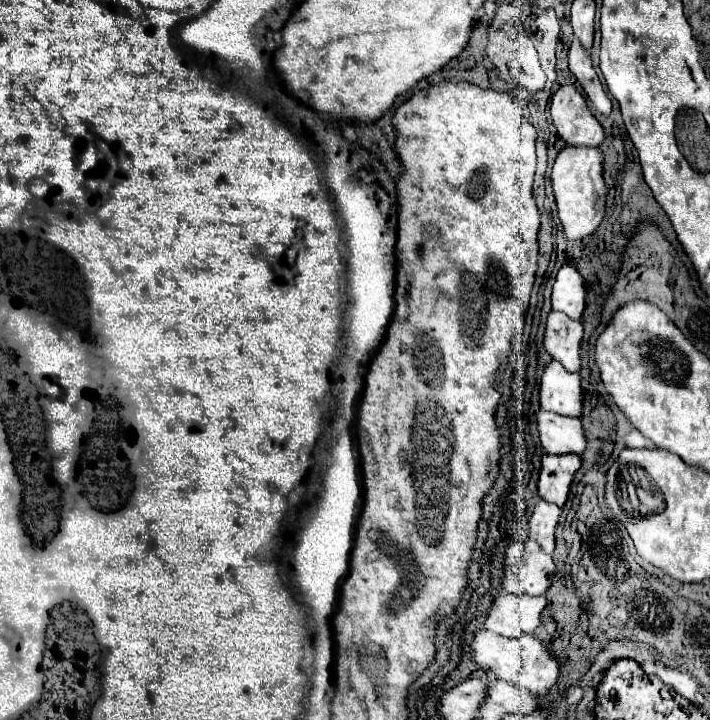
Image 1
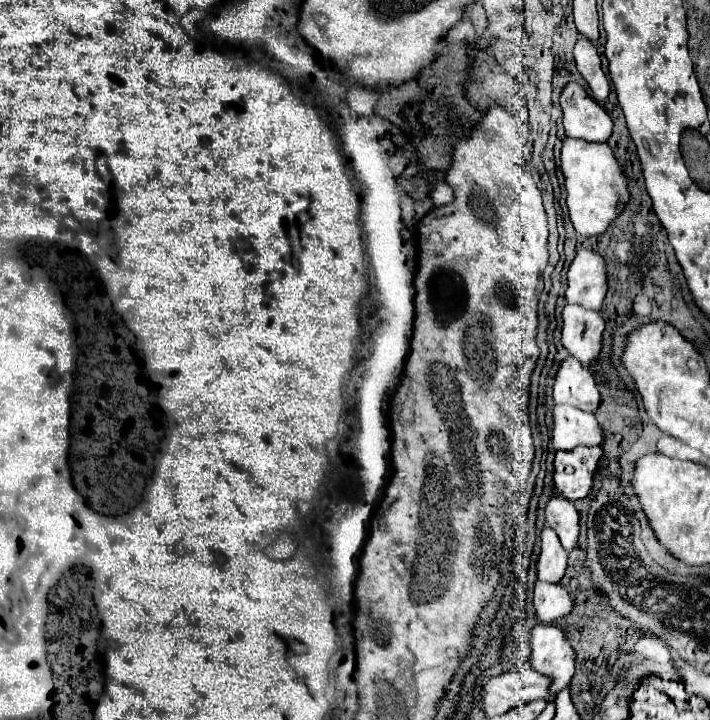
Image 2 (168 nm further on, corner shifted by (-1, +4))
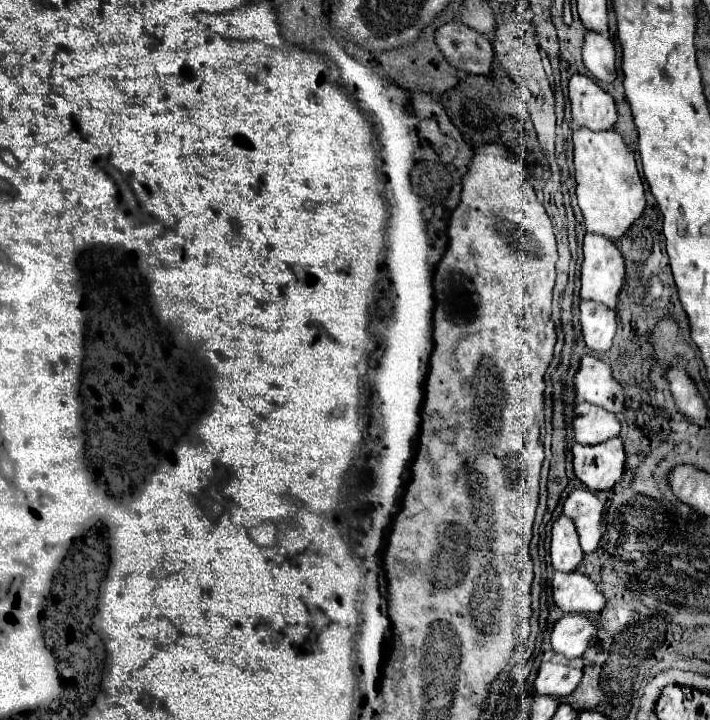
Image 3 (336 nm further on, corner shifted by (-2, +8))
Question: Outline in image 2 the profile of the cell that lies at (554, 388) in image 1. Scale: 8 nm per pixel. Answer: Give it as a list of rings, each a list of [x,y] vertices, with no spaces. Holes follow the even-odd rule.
[[[568,357],[560,363],[552,389],[554,403],[566,403],[582,411],[594,411],[600,403],[600,393],[596,389],[592,373],[574,357]]]

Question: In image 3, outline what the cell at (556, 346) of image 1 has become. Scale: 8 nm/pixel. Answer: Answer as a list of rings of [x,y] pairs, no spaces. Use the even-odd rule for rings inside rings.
[[[581,301],[581,331],[585,345],[597,353],[605,353],[611,349],[613,335],[617,331],[617,313],[607,305],[597,301]]]

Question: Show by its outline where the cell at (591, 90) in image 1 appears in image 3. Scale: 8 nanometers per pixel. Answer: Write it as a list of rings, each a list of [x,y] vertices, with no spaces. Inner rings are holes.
[[[587,31],[585,45],[583,45],[583,61],[585,61],[585,67],[593,73],[593,77],[599,83],[607,85],[607,83],[615,81],[617,53],[615,53],[613,41],[607,35]]]

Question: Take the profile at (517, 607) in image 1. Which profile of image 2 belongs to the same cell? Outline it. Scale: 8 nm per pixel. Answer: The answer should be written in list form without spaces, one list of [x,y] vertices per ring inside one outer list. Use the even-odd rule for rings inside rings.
[[[536,581],[534,587],[534,613],[538,623],[550,623],[570,613],[574,601],[566,589],[552,583]]]

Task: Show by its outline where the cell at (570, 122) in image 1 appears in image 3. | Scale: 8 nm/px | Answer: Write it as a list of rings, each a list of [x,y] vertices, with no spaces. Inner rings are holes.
[[[587,75],[569,79],[573,123],[587,129],[613,129],[617,121],[615,99]]]

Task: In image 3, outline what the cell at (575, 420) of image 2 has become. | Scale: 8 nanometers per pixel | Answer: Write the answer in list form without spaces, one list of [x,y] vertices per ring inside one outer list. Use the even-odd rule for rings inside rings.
[[[591,403],[575,407],[575,441],[581,445],[599,445],[621,433],[621,417]]]

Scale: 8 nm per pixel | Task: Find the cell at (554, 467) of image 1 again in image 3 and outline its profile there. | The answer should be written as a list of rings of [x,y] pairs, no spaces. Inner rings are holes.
[[[613,437],[603,445],[573,447],[575,477],[591,491],[613,489],[625,471],[625,447],[621,437]]]

